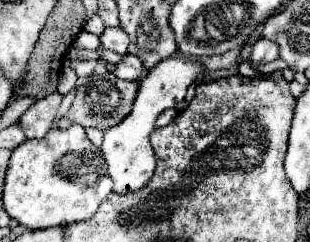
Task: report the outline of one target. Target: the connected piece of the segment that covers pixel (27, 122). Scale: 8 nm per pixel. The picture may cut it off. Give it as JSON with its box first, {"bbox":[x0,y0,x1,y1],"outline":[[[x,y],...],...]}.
{"bbox":[19,91,62,139],"outline":[[[58,91],[36,101],[19,117],[19,127],[23,127],[25,139],[41,139],[49,131],[56,119],[62,96]]]}

